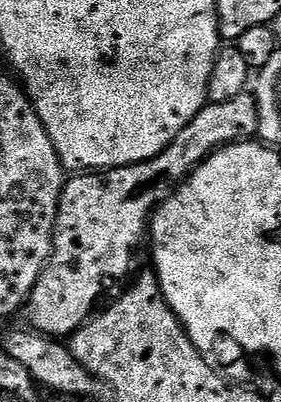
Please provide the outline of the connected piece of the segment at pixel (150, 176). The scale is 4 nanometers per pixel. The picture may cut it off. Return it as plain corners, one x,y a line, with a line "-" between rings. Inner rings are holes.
244,91
232,98
232,102
206,103
200,114
196,114
196,118
192,118
192,122
188,122
188,126
184,126
184,130
180,130
180,134
176,134
174,141
160,154
156,154
156,158
148,158
144,162
129,164
123,168
78,174
70,178
74,180
67,179
58,203
58,221
54,223
54,251
51,252
50,261
31,290
30,299
24,308
24,312
30,315
29,327
43,336
69,338
95,315
99,306
117,300
126,291
127,281
135,275
133,272
138,268
138,259
142,256
142,248
144,252
150,218
155,208
218,148
255,139
258,136
259,122
258,101
249,91

